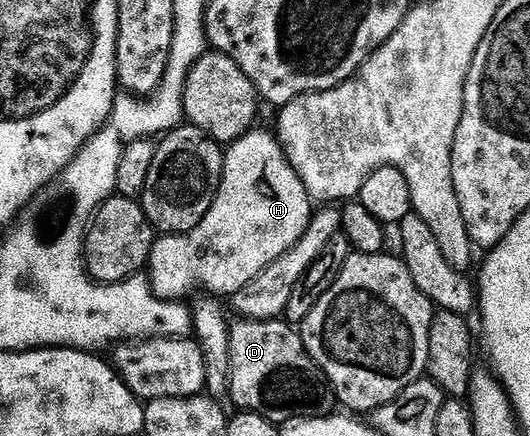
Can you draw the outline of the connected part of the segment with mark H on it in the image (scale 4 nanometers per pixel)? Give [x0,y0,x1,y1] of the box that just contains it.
[146,127,314,301]

